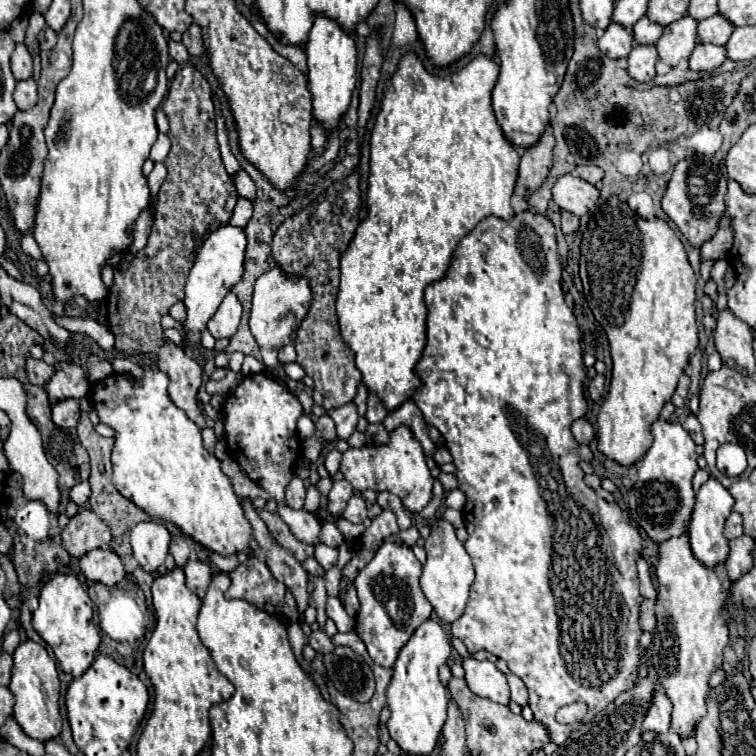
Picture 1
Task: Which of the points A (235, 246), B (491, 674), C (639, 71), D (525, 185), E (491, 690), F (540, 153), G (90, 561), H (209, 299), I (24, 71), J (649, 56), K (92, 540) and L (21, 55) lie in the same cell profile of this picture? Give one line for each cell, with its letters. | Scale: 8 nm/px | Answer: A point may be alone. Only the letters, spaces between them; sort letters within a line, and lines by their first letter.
A H
B E
C J
D F
G
I L
K

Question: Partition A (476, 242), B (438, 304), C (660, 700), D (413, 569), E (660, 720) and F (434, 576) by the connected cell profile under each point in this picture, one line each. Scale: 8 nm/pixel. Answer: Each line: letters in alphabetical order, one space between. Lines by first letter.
A B
C E
D
F

